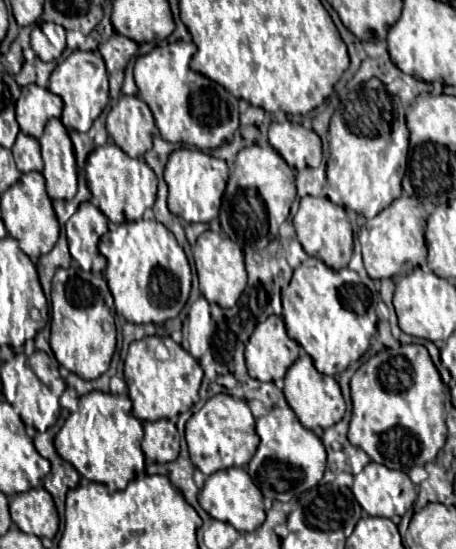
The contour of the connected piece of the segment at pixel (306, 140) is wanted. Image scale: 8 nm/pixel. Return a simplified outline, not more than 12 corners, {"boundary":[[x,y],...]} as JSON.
{"boundary":[[272,123],[268,139],[294,169],[318,167],[320,137],[298,123]]}

